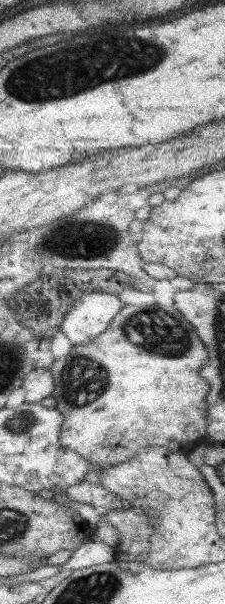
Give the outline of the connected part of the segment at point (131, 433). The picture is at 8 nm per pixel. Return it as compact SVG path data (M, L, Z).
M156 305L125 306L109 322L107 330L91 340L91 344L73 346L65 358L55 359L51 363L49 370L55 390L50 396L57 402L55 409L63 416L58 442L63 449L79 453L87 459L87 467L91 471L129 460L147 447L161 447L185 454L189 444L204 441L207 426L205 396L209 384L197 376L199 362L207 362L207 352L195 336L195 328L191 324L185 324L181 318L175 320Z

